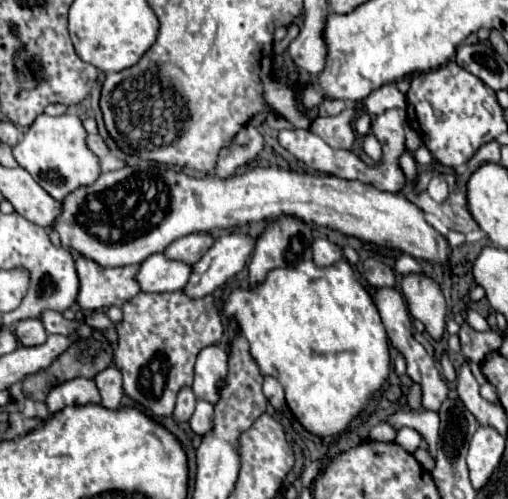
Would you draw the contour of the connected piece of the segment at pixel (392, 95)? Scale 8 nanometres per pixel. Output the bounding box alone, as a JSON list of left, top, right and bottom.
[364,84,406,115]

